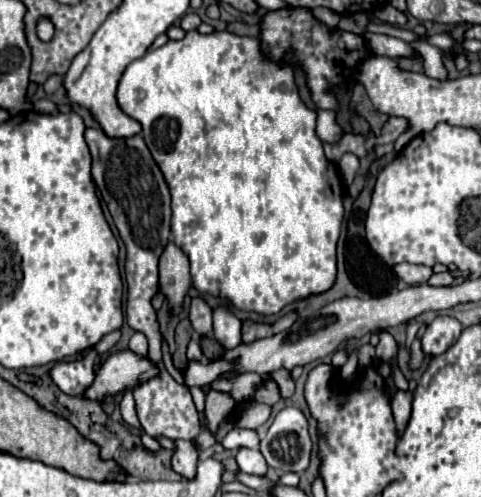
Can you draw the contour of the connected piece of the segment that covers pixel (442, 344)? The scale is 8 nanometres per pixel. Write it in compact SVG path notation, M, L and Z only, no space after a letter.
M436 316L424 336L422 336L422 348L426 354L430 356L436 356L436 354L442 354L446 352L460 336L460 332L464 330L464 326L452 318L452 316Z

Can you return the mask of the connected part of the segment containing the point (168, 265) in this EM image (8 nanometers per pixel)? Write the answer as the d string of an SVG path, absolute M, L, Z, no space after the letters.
M168 242L160 256L160 292L168 298L170 314L180 314L184 296L192 286L188 256L174 244Z

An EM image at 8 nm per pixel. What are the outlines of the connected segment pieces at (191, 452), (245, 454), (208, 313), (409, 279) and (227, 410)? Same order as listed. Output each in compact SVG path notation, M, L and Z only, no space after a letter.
M174 440L176 448L172 454L172 468L184 478L192 478L196 474L198 450L192 440Z
M240 448L236 454L236 462L244 474L256 474L264 476L268 470L268 464L262 456L260 450L250 450L250 448Z
M194 298L192 300L190 322L192 322L194 330L200 336L210 336L212 334L212 308L202 298Z
M398 264L398 266L394 266L394 272L406 284L426 284L428 278L432 276L432 268L416 266L416 264Z
M208 392L206 395L206 418L210 422L210 430L216 432L218 424L228 418L234 410L234 400L222 392Z

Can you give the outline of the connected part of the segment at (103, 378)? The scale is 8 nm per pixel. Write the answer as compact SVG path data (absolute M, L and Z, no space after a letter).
M116 352L112 354L98 370L96 380L92 384L92 392L88 392L88 400L102 402L108 396L114 396L120 390L134 388L136 380L148 372L148 358L140 360L134 352Z

